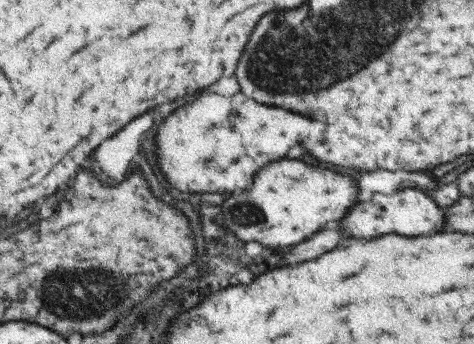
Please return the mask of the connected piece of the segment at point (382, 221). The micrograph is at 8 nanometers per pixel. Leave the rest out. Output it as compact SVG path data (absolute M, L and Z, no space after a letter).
M406 188L394 196L382 196L374 194L372 200L368 202L356 202L354 208L346 214L342 228L344 236L354 236L354 238L374 238L380 234L396 232L404 236L420 236L420 234L432 234L440 232L444 228L444 212L438 204L434 204L432 197L416 188Z

